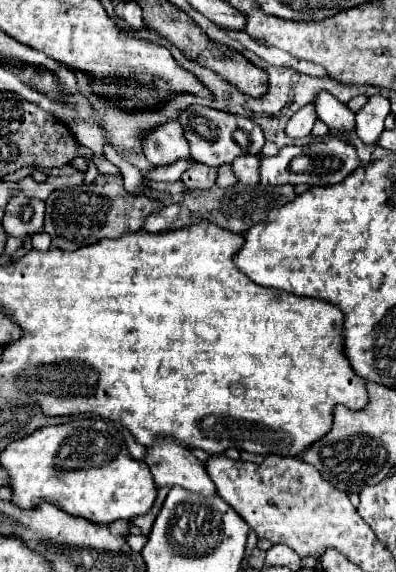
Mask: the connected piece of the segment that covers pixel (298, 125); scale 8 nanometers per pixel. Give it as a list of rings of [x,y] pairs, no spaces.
[[[307,104],[297,114],[291,116],[291,120],[287,122],[287,134],[291,138],[305,138],[305,136],[311,134],[311,128],[313,128],[315,120],[317,120],[315,104]]]

